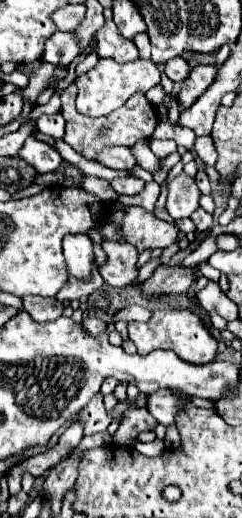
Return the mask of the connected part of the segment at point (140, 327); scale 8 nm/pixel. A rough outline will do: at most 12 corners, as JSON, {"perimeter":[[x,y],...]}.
{"perimeter":[[169,307],[129,323],[139,355],[169,349],[211,363],[217,341],[193,309]]}

